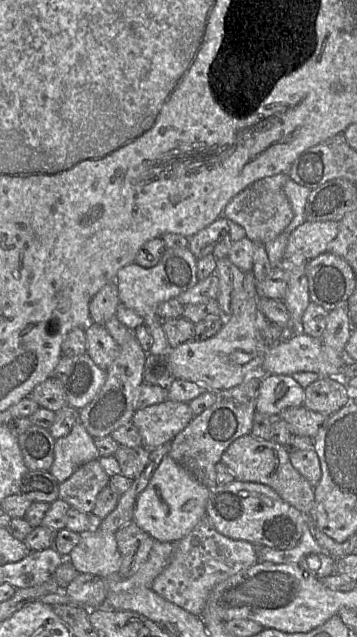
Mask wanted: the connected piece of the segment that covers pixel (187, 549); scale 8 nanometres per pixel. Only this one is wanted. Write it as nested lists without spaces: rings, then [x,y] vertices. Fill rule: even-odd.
[[[205,514],[196,526],[174,543],[168,564],[153,580],[150,588],[186,611],[201,616],[210,592],[216,584],[256,564],[258,549],[243,540],[234,540],[219,533]]]

